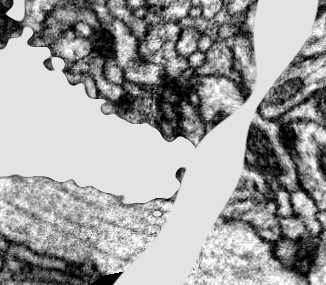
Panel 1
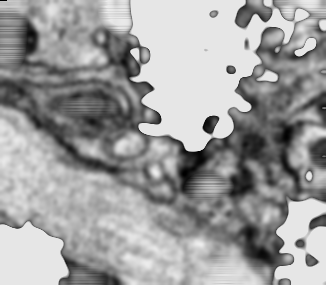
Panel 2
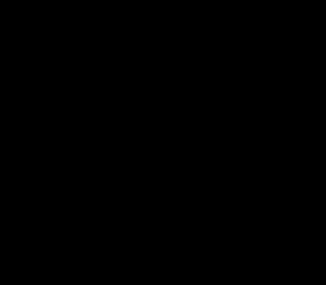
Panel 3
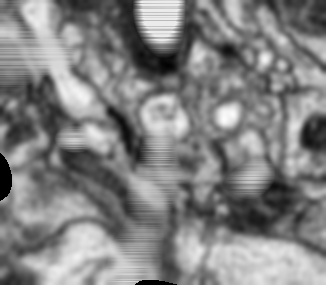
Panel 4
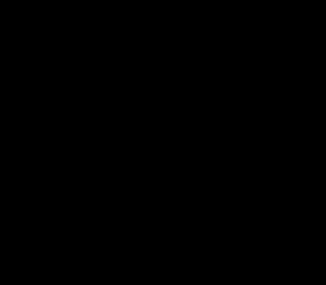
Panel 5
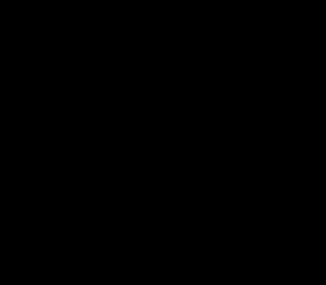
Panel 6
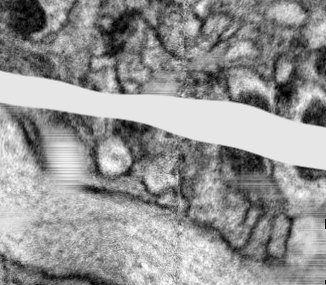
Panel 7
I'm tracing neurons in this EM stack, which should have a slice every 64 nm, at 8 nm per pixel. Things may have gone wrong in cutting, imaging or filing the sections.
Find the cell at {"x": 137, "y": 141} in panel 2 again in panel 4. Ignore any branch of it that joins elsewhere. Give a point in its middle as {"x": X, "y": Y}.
{"x": 95, "y": 138}

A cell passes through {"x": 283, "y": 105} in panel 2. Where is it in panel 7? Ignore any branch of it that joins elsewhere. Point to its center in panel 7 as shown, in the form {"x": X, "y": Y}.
{"x": 321, "y": 29}

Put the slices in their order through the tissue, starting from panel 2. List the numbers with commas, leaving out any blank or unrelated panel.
2, 1, 7, 4

